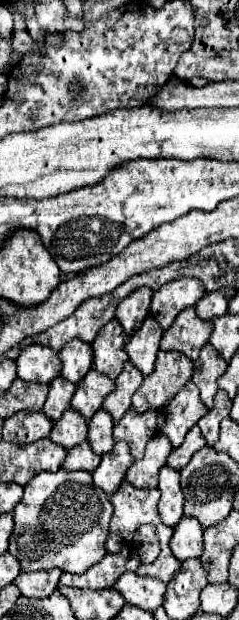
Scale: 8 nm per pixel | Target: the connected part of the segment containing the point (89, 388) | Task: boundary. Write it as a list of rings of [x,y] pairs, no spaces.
[[[91,369],[83,381],[77,383],[77,391],[71,399],[71,407],[75,411],[79,411],[85,419],[91,419],[99,409],[101,409],[101,403],[103,399],[115,389],[115,383],[103,375],[103,373],[97,373],[95,369]]]

